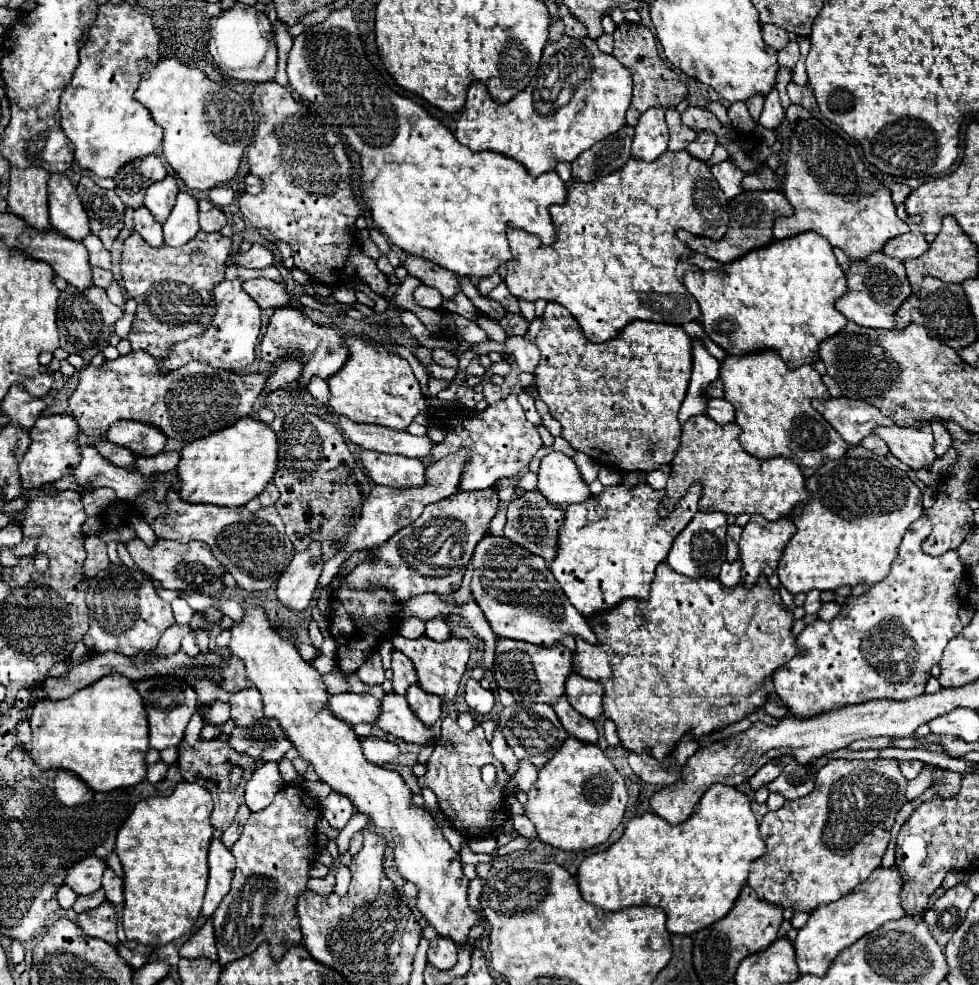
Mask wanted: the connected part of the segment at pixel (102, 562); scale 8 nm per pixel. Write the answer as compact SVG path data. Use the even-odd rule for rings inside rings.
M95 533L93 537L89 535L85 539L85 549L87 549L87 559L85 559L85 565L83 565L83 571L85 571L85 577L87 579L93 579L97 575L97 571L109 567L109 557L107 557L107 547L105 543L99 541L99 533Z

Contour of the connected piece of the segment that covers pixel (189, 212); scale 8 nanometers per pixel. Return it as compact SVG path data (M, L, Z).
M181 191L177 195L175 207L169 213L167 221L163 223L163 235L165 243L169 247L179 247L191 241L199 231L197 223L197 199L191 197L189 193Z

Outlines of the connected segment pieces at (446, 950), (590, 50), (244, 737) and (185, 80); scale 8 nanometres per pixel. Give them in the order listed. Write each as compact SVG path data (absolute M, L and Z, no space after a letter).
M435 937L427 949L427 961L437 969L451 969L457 963L457 945L447 937Z
M563 33L563 37L561 39L557 39L557 41L549 41L549 45L545 47L545 51L543 51L543 59L541 59L541 63L539 63L539 69L537 69L537 75L531 79L531 85L527 85L527 89L523 89L523 91L519 91L511 101L507 101L507 103L495 103L491 97L489 97L489 93L487 93L487 89L483 89L485 91L485 95L487 95L487 99L477 99L477 97L473 97L473 91L477 91L477 93L481 93L481 83L473 83L471 87L469 87L469 91L467 91L467 103L465 103L465 107L463 107L463 111L461 111L461 117L459 117L459 121L457 121L457 131L455 131L455 137L461 141L461 145L465 145L465 147L469 147L471 151L497 151L497 153L505 153L505 155L509 155L509 157L513 157L513 159L517 159L517 161L521 161L525 167L527 167L527 171L533 175L533 177L539 177L541 173L547 173L547 171L553 171L555 169L555 165L557 163L561 163L561 161L573 161L579 153L583 153L585 149L589 149L589 147L593 147L597 141L601 141L601 139L605 139L605 137L609 137L611 133L615 133L615 131L619 131L623 125L625 125L625 111L627 111L627 107L629 107L629 103L631 103L631 89L633 89L633 81L631 81L631 73L627 73L627 69L623 67L623 65L619 65L619 61L613 57L613 55L605 55L605 53L601 53L599 51L599 47L597 47L597 41L595 39L591 39L591 37L583 37L583 41L579 41L577 37L565 37L565 33Z
M255 687L243 689L241 693L235 693L235 697L231 697L229 705L231 705L233 719L237 721L237 729L231 733L231 741L229 741L231 747L239 753L247 753L255 761L259 761L259 759L281 761L283 755L291 749L291 741L283 735L277 721L271 721L271 719L263 717L263 703L261 703L259 691Z
M161 59L155 65L141 63L143 81L135 91L135 99L143 103L157 125L163 127L163 157L185 181L189 189L215 189L235 179L241 157L255 135L255 117L251 105L235 91L213 83L203 71L181 65L175 59Z

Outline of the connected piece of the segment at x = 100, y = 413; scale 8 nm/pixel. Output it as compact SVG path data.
M131 351L115 361L105 361L99 369L93 365L83 367L79 385L69 397L69 409L79 429L89 437L103 437L115 421L135 419L163 427L161 431L167 437L191 443L249 417L253 403L281 361L283 357L275 359L267 371L257 375L239 375L235 371L209 367L201 361L189 361L175 371L163 373L159 369L159 359L151 357L147 351Z

